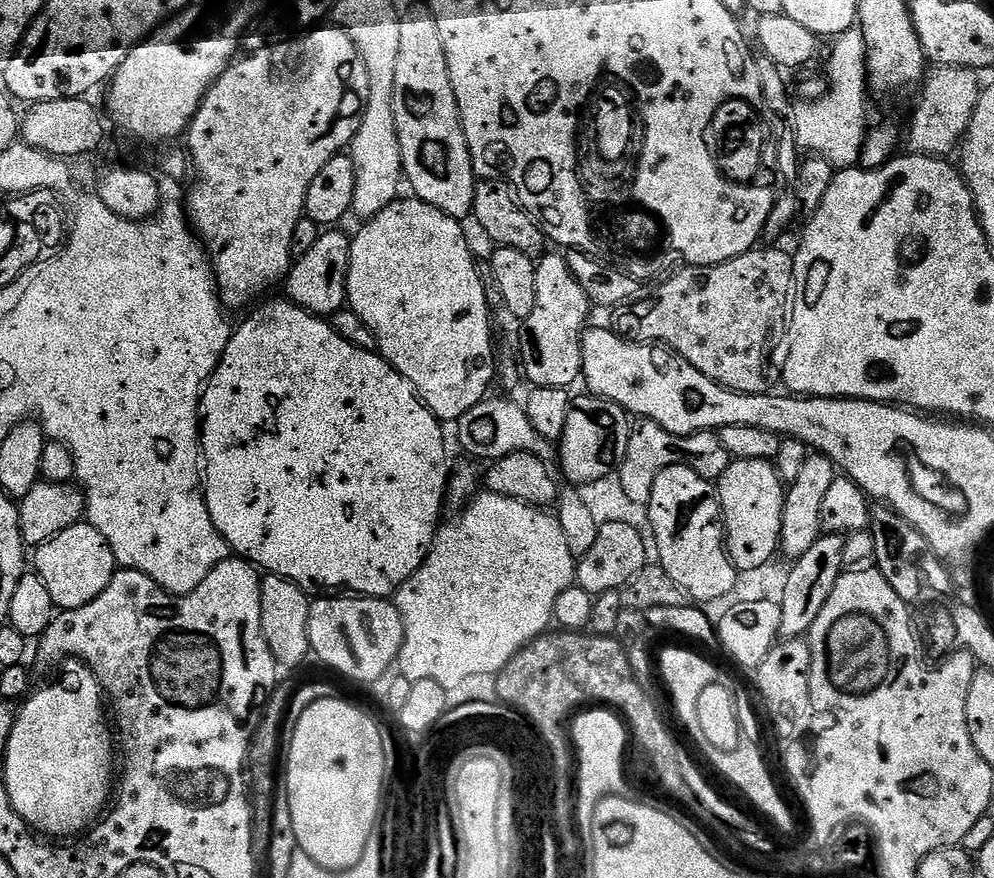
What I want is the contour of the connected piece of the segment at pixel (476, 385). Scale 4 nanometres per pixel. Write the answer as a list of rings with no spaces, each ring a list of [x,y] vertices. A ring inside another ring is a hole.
[[[397,198],[390,206],[386,206],[386,210],[382,210],[382,214],[367,221],[363,225],[364,229],[356,237],[354,235],[351,237],[352,253],[348,267],[348,299],[346,304],[351,311],[358,314],[358,318],[362,318],[362,322],[366,322],[366,326],[370,326],[376,339],[379,355],[383,356],[394,370],[398,370],[398,374],[405,376],[416,387],[416,393],[424,401],[425,406],[436,415],[437,420],[457,422],[467,411],[470,411],[472,407],[489,395],[488,387],[492,384],[492,378],[494,382],[494,377],[498,372],[497,361],[492,361],[492,324],[488,321],[490,309],[483,293],[482,282],[478,278],[477,257],[472,257],[472,248],[468,245],[467,238],[464,237],[463,227],[465,225],[453,216],[442,214],[442,210],[438,210],[426,202],[415,198],[407,199]]]

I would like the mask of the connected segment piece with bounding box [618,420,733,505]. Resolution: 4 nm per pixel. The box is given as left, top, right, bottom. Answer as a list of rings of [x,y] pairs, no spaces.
[[[640,420],[632,424],[630,446],[626,446],[626,458],[620,463],[618,473],[622,490],[632,502],[647,505],[650,490],[654,490],[654,478],[670,466],[686,466],[702,478],[716,482],[732,465],[732,455],[722,446],[715,431],[696,432],[693,436],[679,436],[653,420]]]

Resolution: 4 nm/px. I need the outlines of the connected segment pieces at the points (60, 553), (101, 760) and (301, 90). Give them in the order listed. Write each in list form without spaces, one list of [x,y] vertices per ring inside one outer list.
[[[81,522],[62,530],[50,542],[35,549],[35,575],[46,582],[46,590],[50,590],[50,598],[54,598],[57,609],[69,612],[78,610],[78,606],[86,606],[110,586],[112,577],[118,571],[114,558],[114,550],[110,550],[110,542],[98,534],[93,524]]]
[[[79,662],[65,663],[62,671],[64,673],[53,684],[40,689],[37,687],[19,705],[20,712],[18,708],[12,722],[6,754],[2,757],[2,779],[6,782],[12,808],[28,823],[29,828],[37,833],[45,832],[48,835],[45,837],[48,838],[76,838],[87,833],[105,815],[114,796],[114,732],[109,721],[108,724],[104,721],[106,700],[100,683],[96,680],[96,675]]]
[[[317,26],[311,29],[300,42],[300,56],[304,61],[297,68],[290,69],[289,72],[279,72],[276,69],[275,62],[267,60],[264,54],[248,54],[245,55],[245,60],[243,58],[237,59],[216,79],[210,91],[205,94],[200,109],[196,112],[196,116],[186,133],[186,141],[188,140],[186,152],[190,157],[194,176],[196,172],[196,185],[193,186],[192,193],[188,196],[188,204],[186,203],[188,222],[210,257],[212,275],[216,278],[220,302],[228,310],[244,308],[247,304],[252,303],[252,305],[255,305],[261,298],[269,295],[267,292],[279,280],[281,283],[287,277],[288,269],[294,263],[290,238],[294,238],[294,226],[298,226],[298,222],[305,215],[304,203],[306,202],[306,194],[310,190],[310,182],[314,182],[315,176],[322,171],[322,166],[326,166],[326,162],[330,162],[336,156],[341,155],[351,145],[354,134],[358,134],[358,126],[362,126],[362,118],[366,110],[366,98],[370,98],[366,66],[358,54],[350,34],[346,34],[342,29],[335,26]]]

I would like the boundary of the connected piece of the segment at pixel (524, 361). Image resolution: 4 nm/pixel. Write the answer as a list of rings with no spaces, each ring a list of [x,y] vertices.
[[[561,256],[539,257],[536,265],[534,283],[538,286],[538,298],[530,318],[522,321],[524,328],[520,332],[520,356],[518,364],[522,369],[523,379],[533,388],[554,386],[566,388],[575,380],[581,379],[582,337],[589,323],[590,305],[586,290],[578,286],[578,278],[570,270],[567,259]]]

